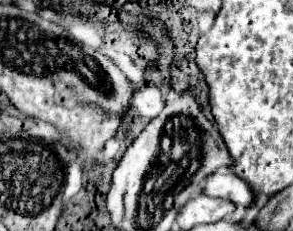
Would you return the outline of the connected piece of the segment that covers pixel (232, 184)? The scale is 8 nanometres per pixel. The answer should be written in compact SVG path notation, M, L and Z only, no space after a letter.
M218 171L218 173L210 175L206 179L204 193L210 197L224 197L244 209L252 207L256 201L254 193L250 193L250 185L246 185L246 181L242 181L232 171Z

